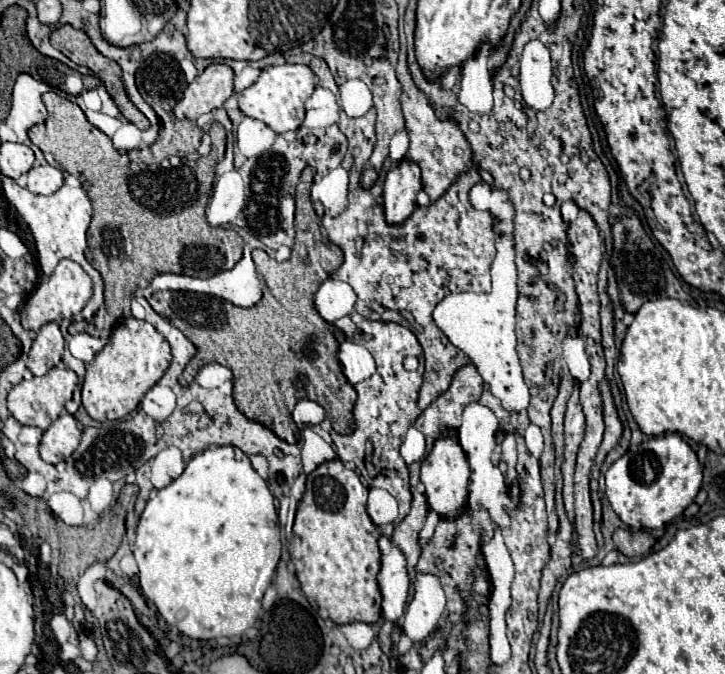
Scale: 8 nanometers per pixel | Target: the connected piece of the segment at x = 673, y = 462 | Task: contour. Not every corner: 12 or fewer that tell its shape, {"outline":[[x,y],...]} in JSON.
{"outline":[[676,433],[626,451],[606,497],[630,529],[694,503],[696,453]]}

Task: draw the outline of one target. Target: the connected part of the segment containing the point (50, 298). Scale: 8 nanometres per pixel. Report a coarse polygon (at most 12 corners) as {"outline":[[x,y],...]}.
{"outline":[[62,259],[25,302],[32,331],[70,319],[92,297],[88,273]]}

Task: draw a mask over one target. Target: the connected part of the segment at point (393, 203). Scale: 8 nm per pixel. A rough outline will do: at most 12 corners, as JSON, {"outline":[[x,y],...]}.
{"outline":[[402,159],[384,181],[386,221],[402,223],[416,209],[420,167]]}

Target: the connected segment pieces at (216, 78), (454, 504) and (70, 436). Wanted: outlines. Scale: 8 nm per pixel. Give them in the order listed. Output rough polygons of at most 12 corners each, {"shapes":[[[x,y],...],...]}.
{"shapes":[[[208,65],[186,87],[174,117],[196,121],[234,93],[234,73]],[[438,437],[420,481],[430,509],[456,517],[470,465],[460,441]],[[70,413],[44,431],[40,457],[56,465],[76,451],[82,431]]]}

